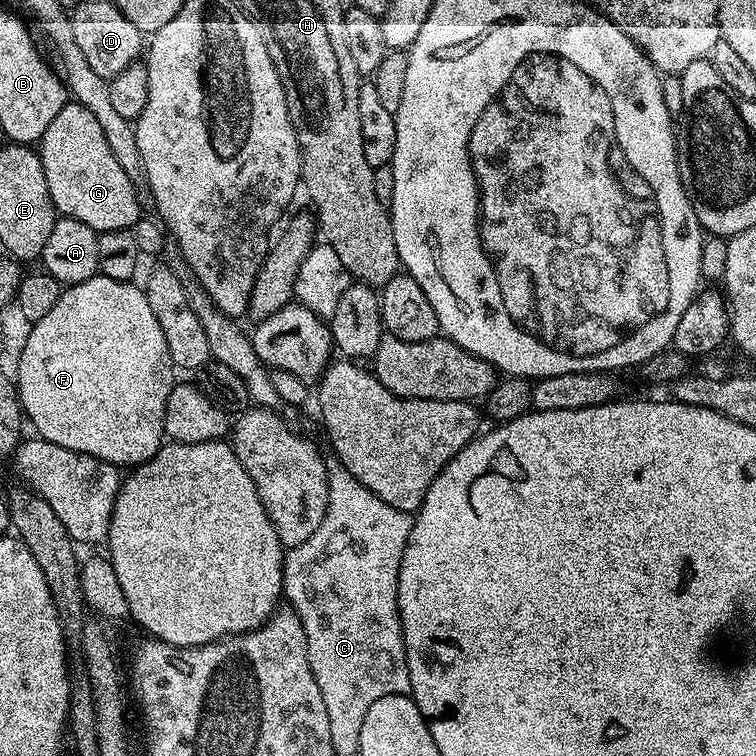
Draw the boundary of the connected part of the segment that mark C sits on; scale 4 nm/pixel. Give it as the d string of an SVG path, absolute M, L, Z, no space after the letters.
M339 462L331 465L328 473L328 505L326 514L322 514L322 522L318 522L318 530L306 538L298 546L287 549L284 554L284 591L283 599L298 614L302 622L302 630L306 630L306 650L310 670L314 674L314 682L318 682L318 690L322 690L322 702L326 702L326 718L332 722L333 739L336 748L342 753L360 751L360 735L362 734L362 718L366 718L366 710L378 702L378 698L386 698L386 694L409 695L412 691L410 686L410 670L406 662L406 646L402 634L402 622L400 621L400 607L398 606L398 570L402 566L402 554L406 550L406 542L410 538L412 529L413 513L394 510L394 506L386 506L378 494L366 490L362 482L358 482Z

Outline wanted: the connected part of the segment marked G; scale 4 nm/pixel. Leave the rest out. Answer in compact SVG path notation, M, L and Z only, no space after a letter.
M75 102L65 104L54 122L46 126L42 138L38 141L38 151L42 170L46 174L46 186L50 190L50 198L54 202L60 216L69 216L78 222L86 222L97 234L123 228L135 229L142 219L142 209L136 197L136 188L126 178L126 170L118 166L118 158L114 158L110 145L106 143L106 134L102 134L102 126L98 126L98 118L86 110L86 106Z

